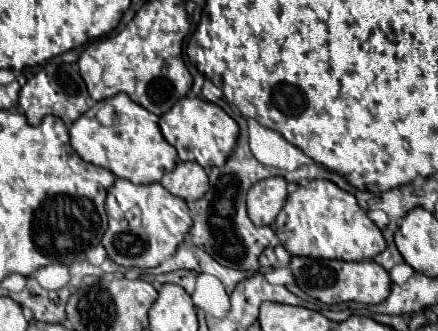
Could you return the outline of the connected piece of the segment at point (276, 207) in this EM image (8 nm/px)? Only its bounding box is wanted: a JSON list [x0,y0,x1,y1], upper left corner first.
[247,176,287,226]

